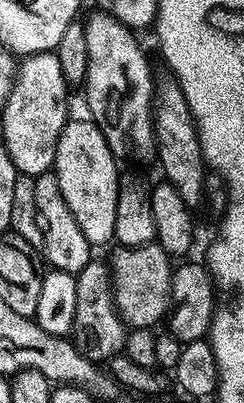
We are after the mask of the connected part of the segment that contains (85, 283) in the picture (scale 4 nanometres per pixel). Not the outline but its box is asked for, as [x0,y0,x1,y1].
[74,258,129,362]

